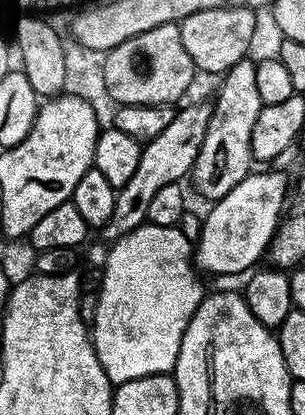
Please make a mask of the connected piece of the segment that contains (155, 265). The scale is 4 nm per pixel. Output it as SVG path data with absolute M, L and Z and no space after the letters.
M145 223L111 242L108 258L104 261L104 282L98 285L100 302L97 315L90 322L92 345L113 386L146 375L171 374L176 368L182 335L206 295L200 290L194 264L194 245L177 226L162 227Z

